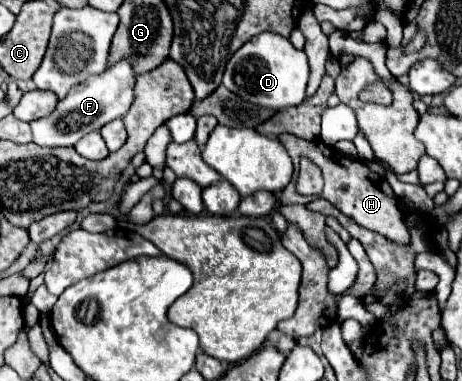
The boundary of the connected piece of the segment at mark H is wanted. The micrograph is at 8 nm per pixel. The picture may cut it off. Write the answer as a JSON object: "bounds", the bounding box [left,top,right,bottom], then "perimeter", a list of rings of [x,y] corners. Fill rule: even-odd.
{"bounds":[279,134,409,244],"perimeter":[[[281,134],[279,142],[285,146],[285,150],[289,152],[289,156],[293,158],[293,180],[287,184],[287,188],[281,192],[279,202],[281,204],[307,204],[311,202],[311,196],[301,196],[295,185],[298,178],[300,158],[301,156],[309,156],[321,170],[323,170],[323,178],[325,178],[325,188],[319,194],[321,198],[327,198],[331,204],[335,204],[343,214],[351,216],[357,224],[361,224],[367,230],[379,232],[385,238],[397,242],[397,244],[409,244],[409,232],[407,226],[403,222],[401,216],[401,208],[399,208],[399,198],[393,194],[391,186],[387,180],[379,178],[377,172],[369,170],[369,166],[365,162],[359,162],[355,158],[343,156],[339,154],[335,148],[323,144],[321,140],[301,140],[293,134]]]}

